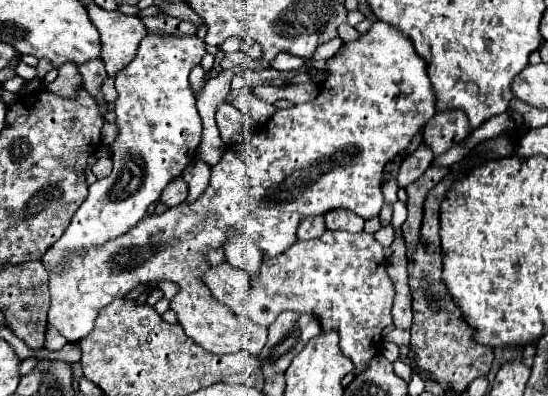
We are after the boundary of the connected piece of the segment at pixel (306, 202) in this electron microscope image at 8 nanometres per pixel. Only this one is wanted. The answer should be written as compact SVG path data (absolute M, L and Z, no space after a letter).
M374 22L372 28L370 28L370 32L366 32L364 36L360 36L360 40L354 40L354 42L344 44L344 46L338 50L338 54L336 54L334 58L328 60L328 68L326 68L326 70L328 70L328 80L322 82L322 86L326 86L326 88L320 90L318 98L314 98L314 100L308 102L308 104L296 104L296 106L292 106L292 108L278 110L278 112L268 120L268 124L266 124L264 128L260 128L258 134L254 134L254 138L252 138L248 144L244 144L240 150L228 150L228 152L220 158L220 162L212 166L210 184L208 184L208 188L202 192L202 196L200 196L198 200L194 200L194 202L182 202L182 204L178 204L176 208L168 208L168 210L166 210L164 214L160 214L160 216L156 216L156 214L146 216L146 218L140 220L138 226L132 228L128 234L118 236L116 240L110 240L110 242L108 242L106 246L102 246L102 248L92 248L92 250L88 250L88 252L84 252L84 254L78 254L78 256L74 256L74 258L70 258L70 262L68 262L64 274L50 274L50 296L52 296L52 304L50 304L50 312L48 312L48 324L54 326L68 342L80 342L82 338L86 338L86 336L94 330L94 320L96 320L98 312L100 312L104 306L108 306L112 300L122 298L124 294L128 294L130 290L134 290L134 288L138 288L138 286L142 286L142 284L156 284L156 282L160 282L160 280L170 280L170 282L174 282L174 284L180 286L180 290L178 290L180 298L170 300L170 310L176 312L178 324L184 328L184 332L186 332L198 346L202 346L204 350L208 350L208 352L212 352L212 354L230 354L230 352L238 352L240 346L242 346L240 322L238 322L236 314L234 314L228 306L224 306L222 302L218 302L218 300L212 298L210 288L208 288L208 286L204 284L204 280L202 280L202 276L204 276L206 270L210 268L210 264L208 264L208 260L206 260L206 252L216 250L216 248L222 248L234 234L246 234L248 238L254 240L256 248L258 248L264 256L276 258L278 254L282 254L286 248L290 248L290 246L296 242L298 224L300 224L300 220L306 218L306 216L324 216L324 214L330 212L330 210L340 210L340 208L342 208L342 210L350 210L350 212L362 216L364 220L376 218L378 212L380 212L380 208L382 208L382 204L384 204L382 190L380 190L384 166L386 166L390 160L394 160L394 156L396 156L398 152L406 150L408 144L410 144L410 140L418 134L418 130L436 114L436 94L434 94L434 90L432 90L432 82L430 82L428 72L426 72L426 62L416 54L416 50L414 50L410 38L404 36L404 34L402 34L400 30L396 30L394 26L386 24L386 22Z

